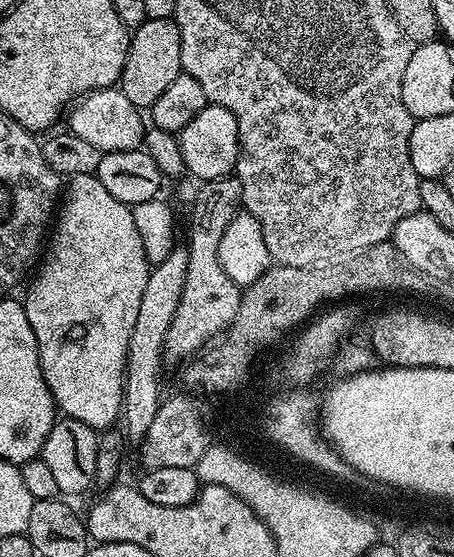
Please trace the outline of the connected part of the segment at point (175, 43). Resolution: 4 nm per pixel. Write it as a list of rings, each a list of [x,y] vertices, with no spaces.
[[[175,18],[170,19],[145,19],[143,25],[131,32],[128,41],[128,52],[126,53],[126,65],[120,74],[118,88],[126,95],[127,100],[139,109],[150,109],[162,93],[174,82],[174,77],[182,73],[182,41],[180,30]]]

